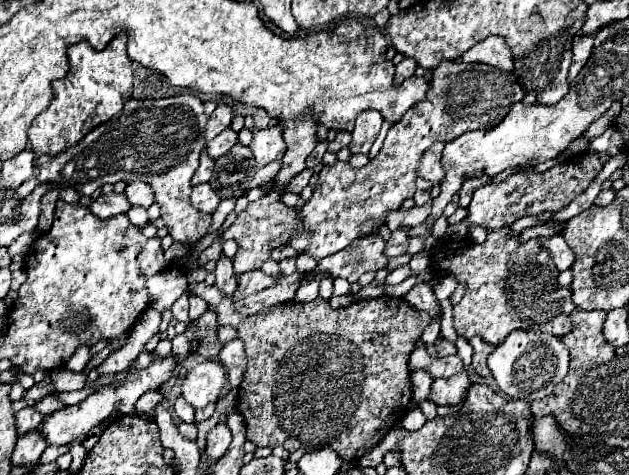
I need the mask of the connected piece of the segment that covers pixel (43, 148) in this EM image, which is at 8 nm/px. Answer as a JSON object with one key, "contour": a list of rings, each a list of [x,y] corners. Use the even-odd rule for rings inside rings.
{"contour":[[[121,31],[101,51],[93,49],[87,43],[71,45],[67,49],[69,73],[67,77],[53,81],[51,105],[33,119],[27,131],[35,155],[57,155],[65,151],[67,147],[83,139],[93,127],[109,121],[115,113],[123,109],[123,103],[133,93],[133,71],[125,43],[127,35]]]}

